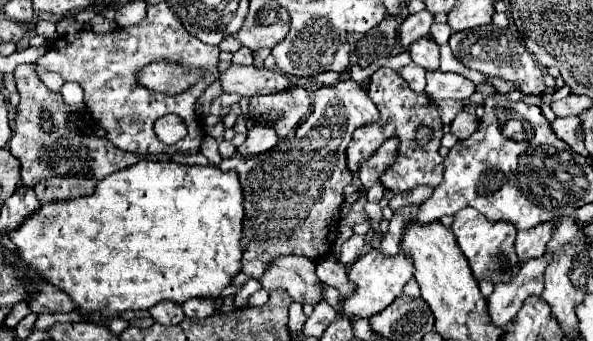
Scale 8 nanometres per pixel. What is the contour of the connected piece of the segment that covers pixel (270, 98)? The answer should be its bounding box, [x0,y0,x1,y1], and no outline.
[247,86,311,138]

